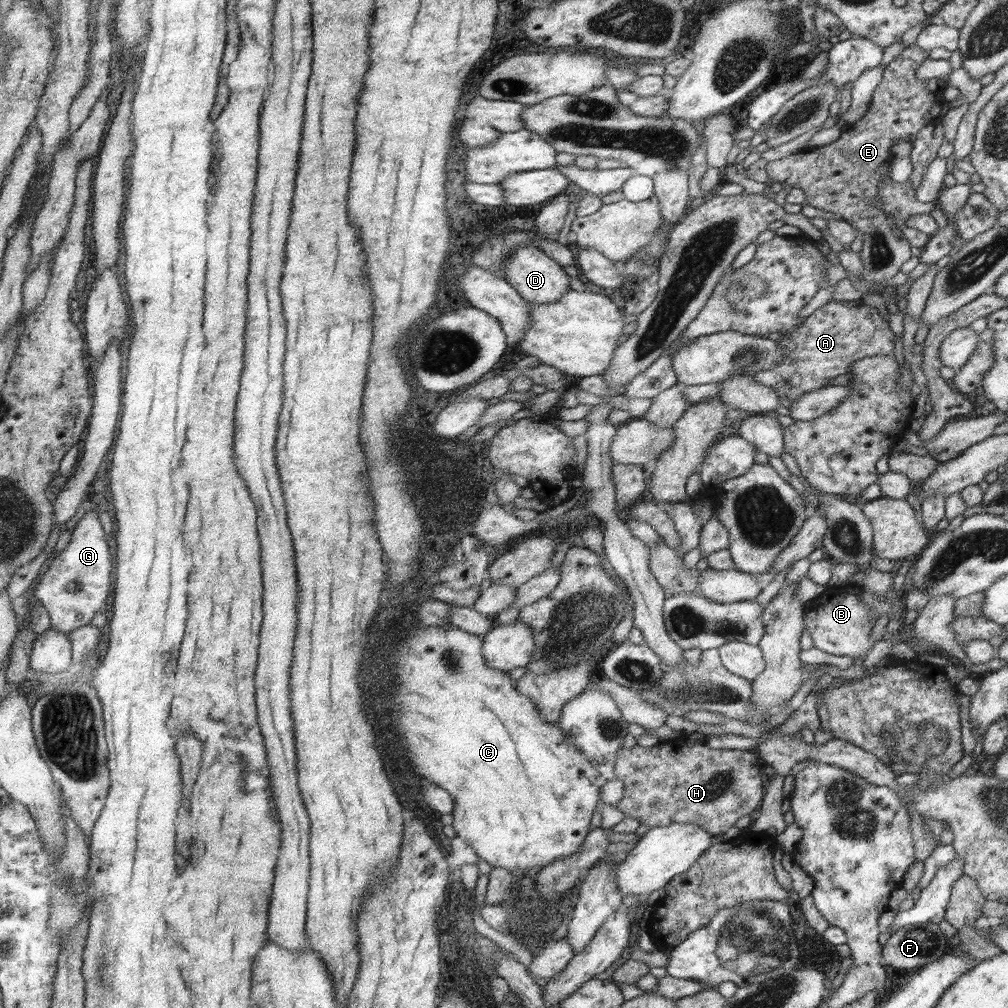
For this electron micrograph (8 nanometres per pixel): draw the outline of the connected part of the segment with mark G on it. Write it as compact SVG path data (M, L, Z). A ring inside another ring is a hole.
M93 503L92 510L73 528L70 542L50 564L48 572L38 582L33 595L42 603L50 615L50 628L68 635L68 632L92 622L98 610L105 608L110 588L112 588L112 556L110 546L104 539L98 512L104 503ZM76 582L80 588L68 592L68 584Z

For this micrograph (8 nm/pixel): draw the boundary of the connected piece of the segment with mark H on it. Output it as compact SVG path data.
M693 740L665 741L652 747L630 743L618 751L618 758L612 768L612 776L624 784L623 798L615 807L626 818L635 818L650 828L684 822L703 826L710 835L724 835L742 816L754 816L762 805L767 779L763 768L764 762L753 750L714 749L705 742L697 743Z

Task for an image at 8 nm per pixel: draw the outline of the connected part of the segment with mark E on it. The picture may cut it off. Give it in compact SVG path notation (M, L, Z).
M910 45L909 47L906 47L892 62L890 62L884 70L884 74L882 74L882 82L876 86L876 89L874 90L874 93L871 97L870 107L868 107L868 112L864 114L864 117L860 119L860 121L856 123L850 123L848 125L845 125L842 134L838 138L837 141L833 142L832 144L828 144L827 146L820 146L820 147L812 147L810 149L805 149L798 154L792 154L791 156L788 156L787 158L782 158L782 160L774 160L774 162L767 162L766 166L766 172L767 177L769 178L768 181L771 182L780 182L783 186L791 186L791 188L799 188L800 190L804 191L804 194L806 194L806 204L810 204L814 206L814 208L820 209L822 211L831 212L832 214L837 214L840 216L840 218L848 224L850 224L854 229L858 230L860 234L862 234L863 237L863 247L862 250L860 250L860 258L863 262L862 266L862 272L860 272L859 278L853 276L853 281L859 285L860 287L863 286L869 286L870 282L873 282L874 284L882 284L881 282L884 282L884 280L888 280L889 278L892 278L893 276L896 276L898 272L900 272L900 266L906 262L909 258L912 258L912 250L910 249L910 243L904 238L904 236L901 234L897 234L892 230L891 225L887 221L887 214L884 214L884 211L880 211L876 209L875 206L873 206L873 202L877 199L877 194L879 191L879 186L883 185L885 183L885 180L887 179L886 176L888 176L891 166L892 166L892 146L896 144L897 142L908 142L910 146L912 146L912 142L914 142L914 138L920 134L922 129L925 129L928 124L934 124L934 123L928 123L924 122L924 114L928 112L928 108L932 106L932 104L938 104L942 98L936 98L936 92L932 94L932 92L928 92L926 88L924 88L924 82L922 82L922 79L918 79L916 77L916 70L918 70L918 66L922 64L923 60L926 60L926 58L929 57L929 52L926 52L925 50L922 50L918 45Z

